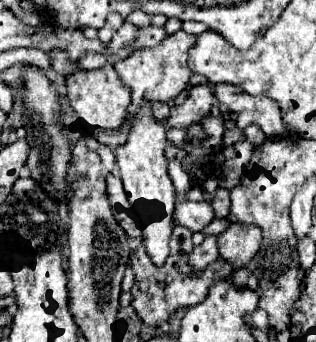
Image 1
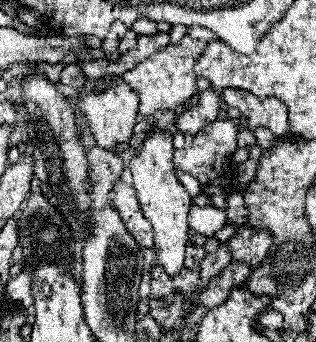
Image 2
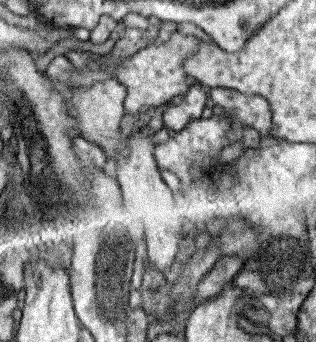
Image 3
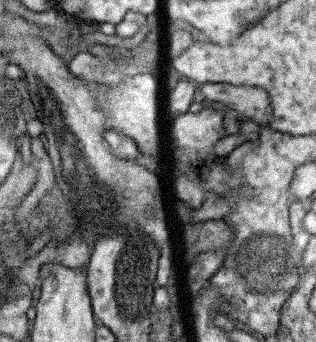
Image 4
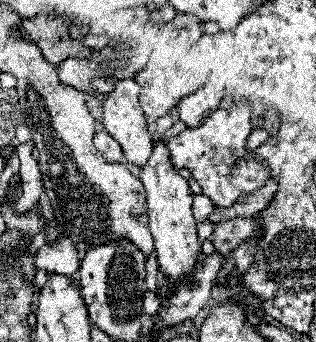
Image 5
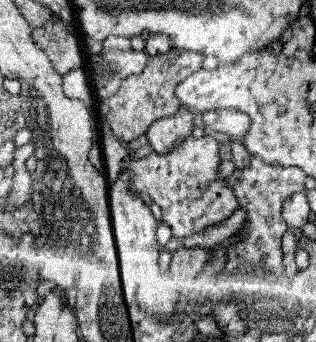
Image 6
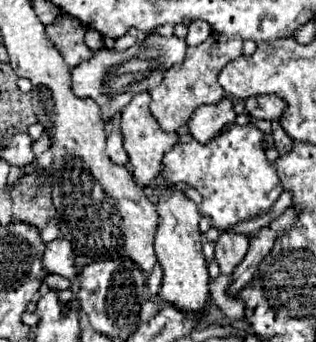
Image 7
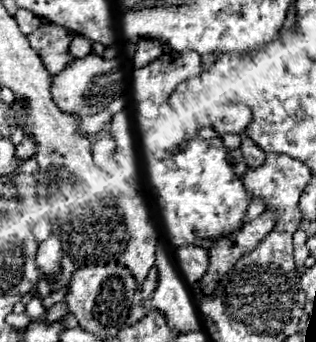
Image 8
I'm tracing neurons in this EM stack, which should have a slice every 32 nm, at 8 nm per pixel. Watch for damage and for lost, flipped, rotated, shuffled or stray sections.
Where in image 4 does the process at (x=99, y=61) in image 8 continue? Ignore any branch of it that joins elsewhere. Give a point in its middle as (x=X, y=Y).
(x=123, y=63)

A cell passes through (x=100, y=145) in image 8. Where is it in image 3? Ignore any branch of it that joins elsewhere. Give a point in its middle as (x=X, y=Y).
(x=92, y=157)

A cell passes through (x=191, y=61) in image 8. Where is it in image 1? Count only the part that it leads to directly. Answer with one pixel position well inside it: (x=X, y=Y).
(x=161, y=73)

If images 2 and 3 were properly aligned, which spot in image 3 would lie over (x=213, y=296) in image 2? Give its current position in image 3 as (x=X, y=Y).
(x=203, y=290)

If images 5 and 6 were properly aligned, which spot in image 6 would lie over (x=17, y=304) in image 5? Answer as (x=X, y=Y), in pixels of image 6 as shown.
(x=14, y=312)

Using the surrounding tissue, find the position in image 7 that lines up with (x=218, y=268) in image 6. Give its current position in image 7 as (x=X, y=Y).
(x=262, y=253)

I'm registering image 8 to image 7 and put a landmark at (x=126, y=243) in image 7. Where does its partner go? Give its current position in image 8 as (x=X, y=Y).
(x=123, y=244)

